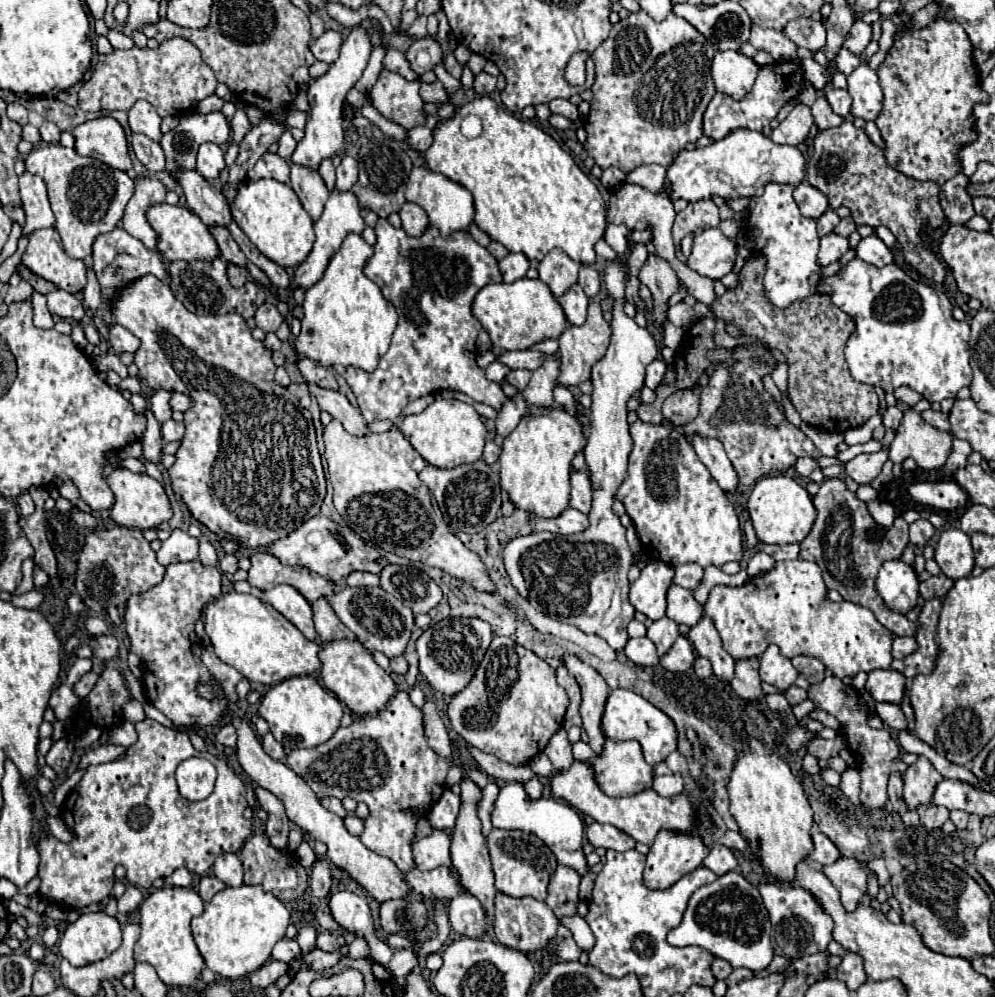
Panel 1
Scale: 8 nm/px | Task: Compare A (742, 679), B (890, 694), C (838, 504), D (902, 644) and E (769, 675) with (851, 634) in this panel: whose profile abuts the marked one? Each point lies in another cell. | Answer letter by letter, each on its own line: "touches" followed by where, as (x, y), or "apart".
A: touches (748, 659)
B: touches (879, 668)
C: touches (873, 615)
D: touches (891, 647)
E: touches (779, 651)

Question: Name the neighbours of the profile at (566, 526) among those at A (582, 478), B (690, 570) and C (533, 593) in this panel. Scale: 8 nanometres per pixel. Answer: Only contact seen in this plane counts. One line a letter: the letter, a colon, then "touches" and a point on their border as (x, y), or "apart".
A: touches (578, 510)
B: apart
C: touches (566, 534)

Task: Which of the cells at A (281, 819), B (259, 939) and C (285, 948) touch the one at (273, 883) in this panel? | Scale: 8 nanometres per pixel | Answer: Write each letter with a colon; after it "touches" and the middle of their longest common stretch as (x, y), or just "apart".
A: touches (272, 843)
B: touches (267, 891)
C: apart

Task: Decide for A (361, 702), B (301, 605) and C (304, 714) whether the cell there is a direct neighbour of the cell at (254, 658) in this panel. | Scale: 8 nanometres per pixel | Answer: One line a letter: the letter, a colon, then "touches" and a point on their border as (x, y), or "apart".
A: touches (319, 657)
B: touches (277, 611)
C: touches (290, 677)

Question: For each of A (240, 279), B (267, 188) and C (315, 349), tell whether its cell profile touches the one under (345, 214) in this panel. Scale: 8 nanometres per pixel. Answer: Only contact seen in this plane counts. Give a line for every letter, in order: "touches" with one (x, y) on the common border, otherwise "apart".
A: apart
B: touches (311, 246)
C: touches (332, 257)

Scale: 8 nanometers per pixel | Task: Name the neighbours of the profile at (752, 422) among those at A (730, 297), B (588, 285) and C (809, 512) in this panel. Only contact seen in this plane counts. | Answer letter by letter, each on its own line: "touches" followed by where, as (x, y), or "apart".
A: touches (760, 346)
B: apart
C: touches (768, 475)

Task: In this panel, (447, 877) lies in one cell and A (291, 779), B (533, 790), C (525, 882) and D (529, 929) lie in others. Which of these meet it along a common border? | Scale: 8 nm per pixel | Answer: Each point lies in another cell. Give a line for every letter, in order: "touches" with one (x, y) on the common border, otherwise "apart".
A: touches (407, 881)
B: apart
C: apart
D: apart

